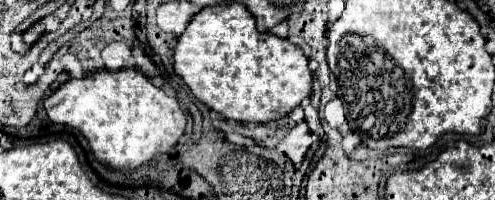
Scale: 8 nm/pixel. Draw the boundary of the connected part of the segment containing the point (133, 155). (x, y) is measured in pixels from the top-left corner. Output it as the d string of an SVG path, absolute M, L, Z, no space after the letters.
M124 68L124 70L98 70L86 74L78 80L64 82L52 96L44 100L44 110L54 124L66 124L82 132L88 140L96 160L108 164L112 168L138 168L140 164L148 162L156 154L168 152L176 146L180 136L186 128L186 116L178 106L174 96L168 96L162 88L154 86L152 80L138 68Z

